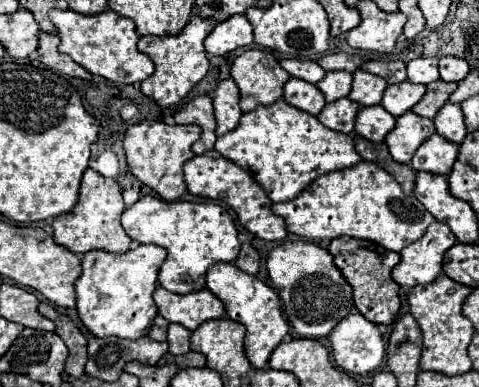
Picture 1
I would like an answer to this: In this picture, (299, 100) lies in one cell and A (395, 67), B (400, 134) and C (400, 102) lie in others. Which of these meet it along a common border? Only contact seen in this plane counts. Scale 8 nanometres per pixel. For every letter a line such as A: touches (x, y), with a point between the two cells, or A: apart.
A: apart
B: apart
C: apart

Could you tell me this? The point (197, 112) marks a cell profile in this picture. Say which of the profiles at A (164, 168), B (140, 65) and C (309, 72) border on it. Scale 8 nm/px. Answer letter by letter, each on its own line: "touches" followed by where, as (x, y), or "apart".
A: touches (198, 138)
B: apart
C: apart

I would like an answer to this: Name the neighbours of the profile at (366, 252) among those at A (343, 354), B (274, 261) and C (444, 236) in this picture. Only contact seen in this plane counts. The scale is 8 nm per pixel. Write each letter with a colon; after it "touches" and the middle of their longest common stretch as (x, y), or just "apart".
A: touches (366, 318)
B: touches (344, 278)
C: touches (392, 270)

